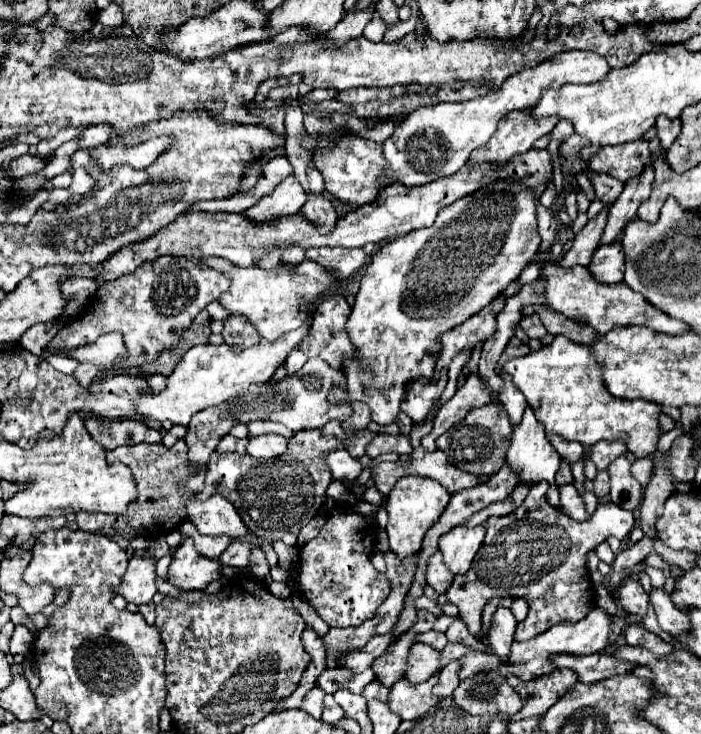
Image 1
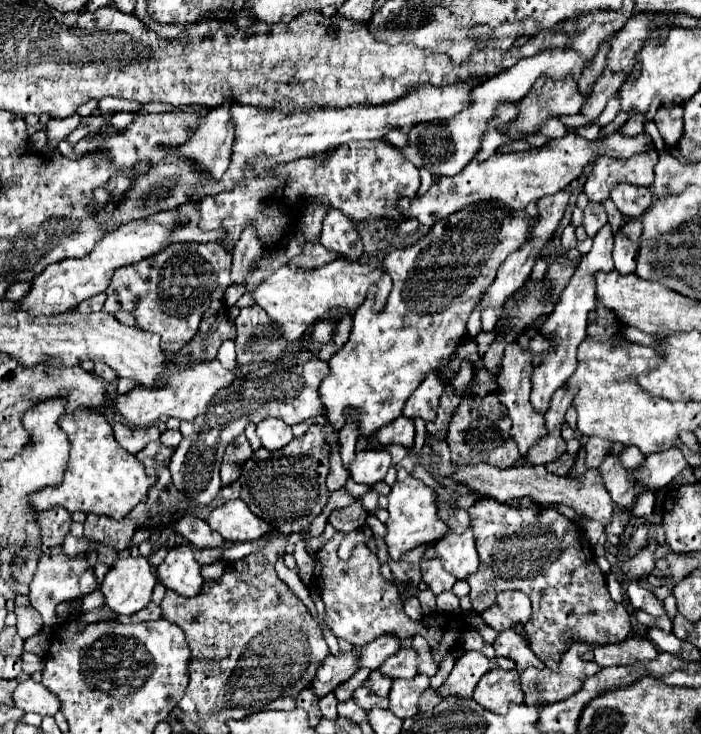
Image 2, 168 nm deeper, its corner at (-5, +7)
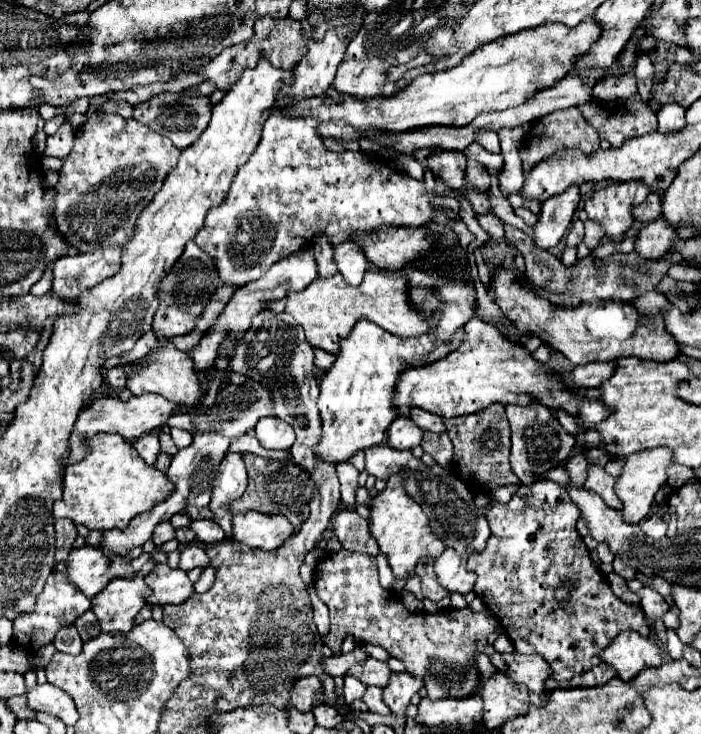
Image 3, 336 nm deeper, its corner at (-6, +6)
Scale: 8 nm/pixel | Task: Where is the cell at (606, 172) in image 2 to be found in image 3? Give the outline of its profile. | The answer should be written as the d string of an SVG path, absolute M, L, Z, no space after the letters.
M613 183L605 189L595 191L595 195L585 201L587 217L599 223L607 237L621 243L625 233L633 227L631 207L647 199L649 187L645 183Z

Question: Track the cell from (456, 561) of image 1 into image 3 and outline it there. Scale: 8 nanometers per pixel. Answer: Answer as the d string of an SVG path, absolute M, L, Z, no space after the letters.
M445 549L439 559L435 559L435 573L437 581L449 593L471 593L475 575L467 571L467 555L457 555L451 549Z

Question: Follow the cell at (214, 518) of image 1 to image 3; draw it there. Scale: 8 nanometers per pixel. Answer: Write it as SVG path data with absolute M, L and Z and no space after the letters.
M249 511L233 517L233 531L235 541L241 541L255 549L273 551L275 547L281 547L295 529L283 515L263 515L257 511Z

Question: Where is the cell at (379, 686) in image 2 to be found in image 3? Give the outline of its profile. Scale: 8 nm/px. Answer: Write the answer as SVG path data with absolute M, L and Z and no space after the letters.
M367 687L367 693L365 693L363 701L365 701L365 705L369 707L369 711L387 715L389 711L387 711L387 705L381 701L381 693L383 693L383 691L381 691L379 687Z

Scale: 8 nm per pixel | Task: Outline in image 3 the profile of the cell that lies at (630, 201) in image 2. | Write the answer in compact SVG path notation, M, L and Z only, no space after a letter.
M649 193L647 201L633 209L635 221L641 221L641 223L651 223L651 221L659 219L661 215L663 215L663 207L661 207L661 195L659 193Z

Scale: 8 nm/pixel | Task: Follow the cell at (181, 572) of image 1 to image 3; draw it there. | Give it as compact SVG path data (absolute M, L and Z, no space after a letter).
M155 565L145 583L151 589L145 603L147 605L179 605L193 595L193 583L181 569L171 569L169 565Z

